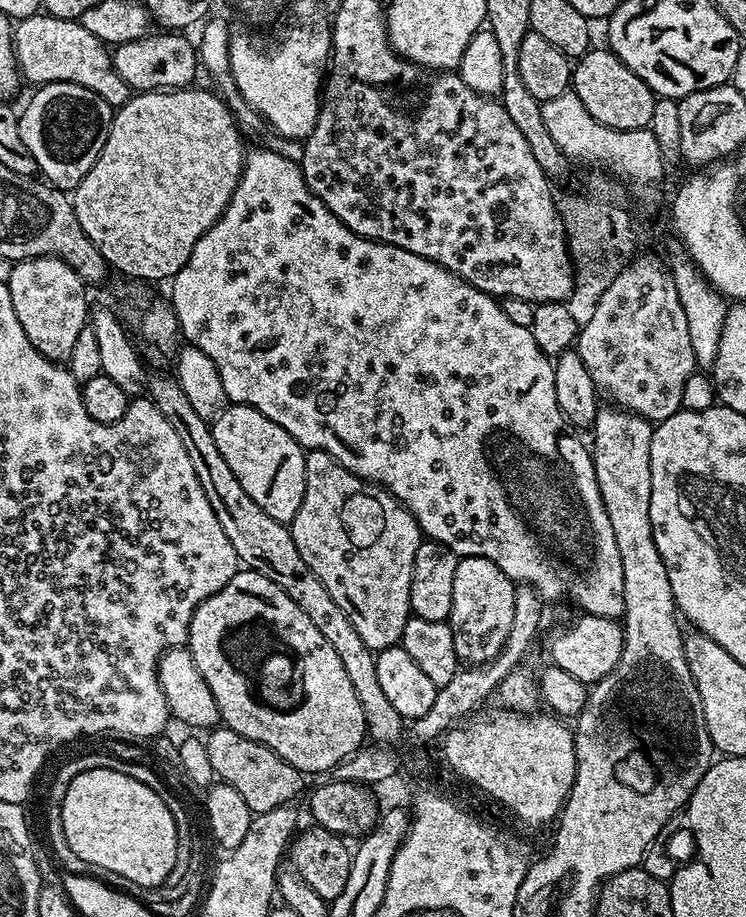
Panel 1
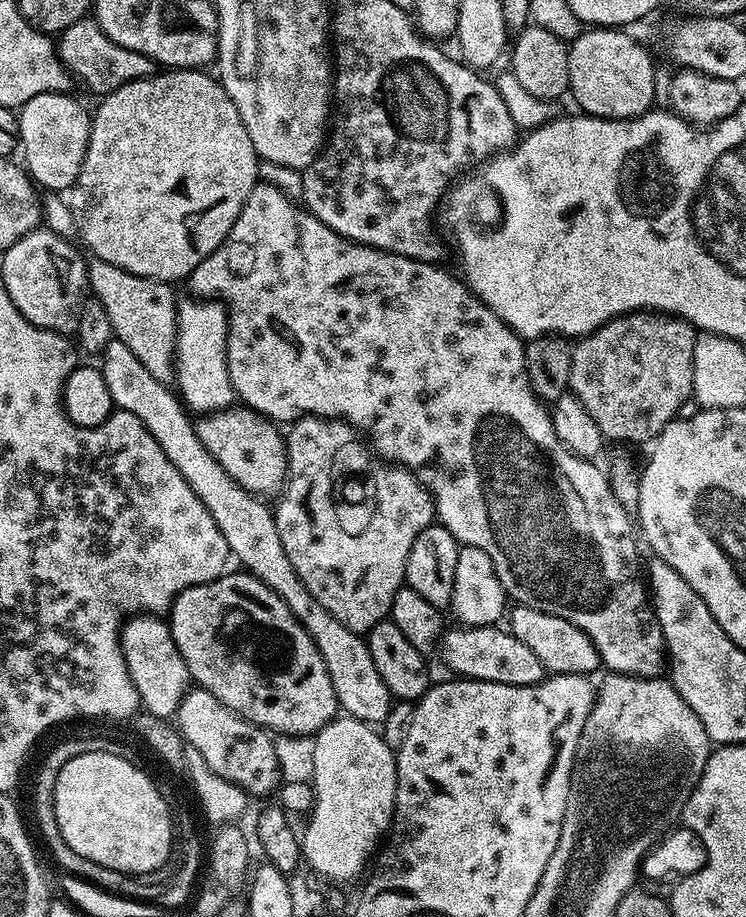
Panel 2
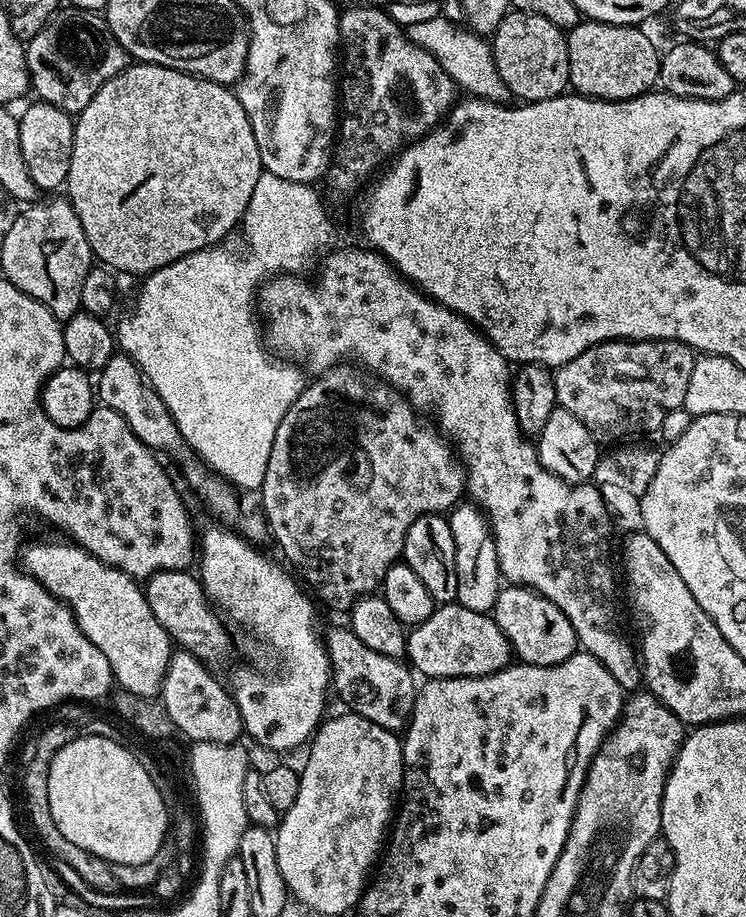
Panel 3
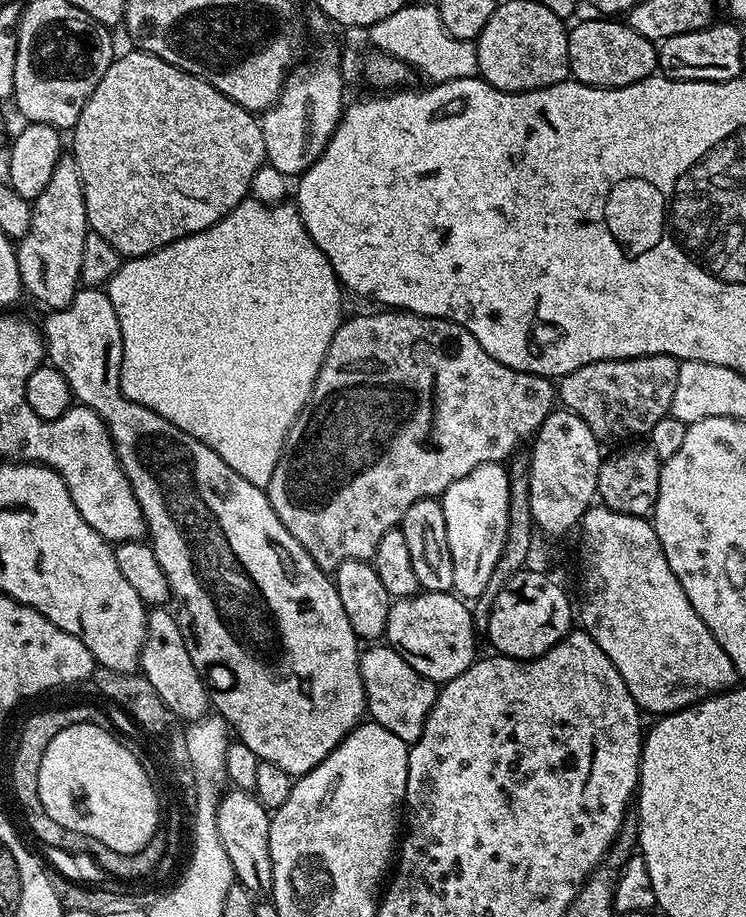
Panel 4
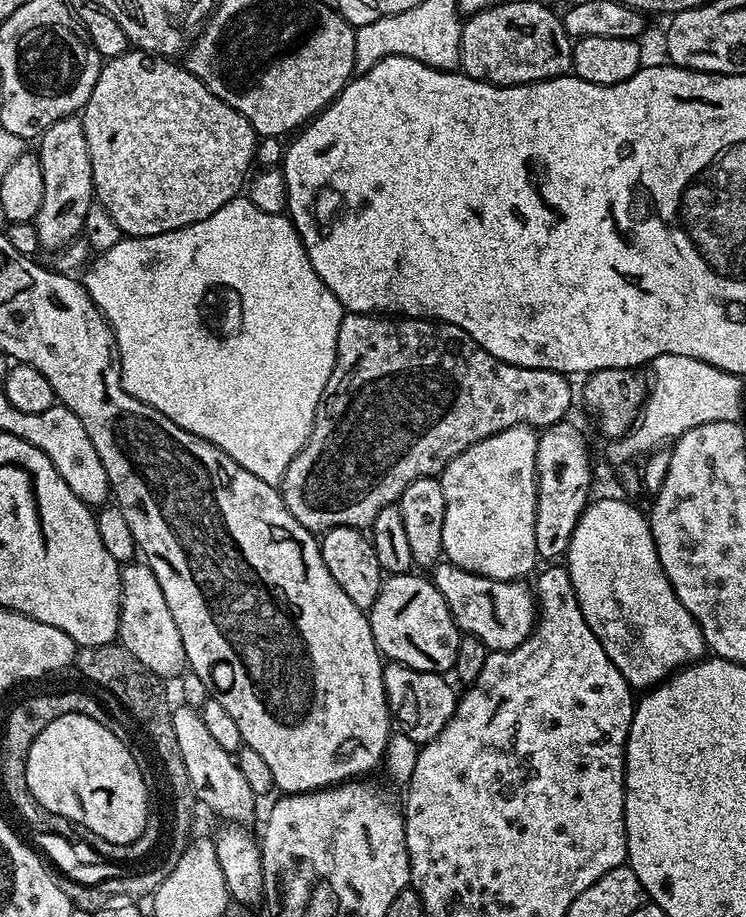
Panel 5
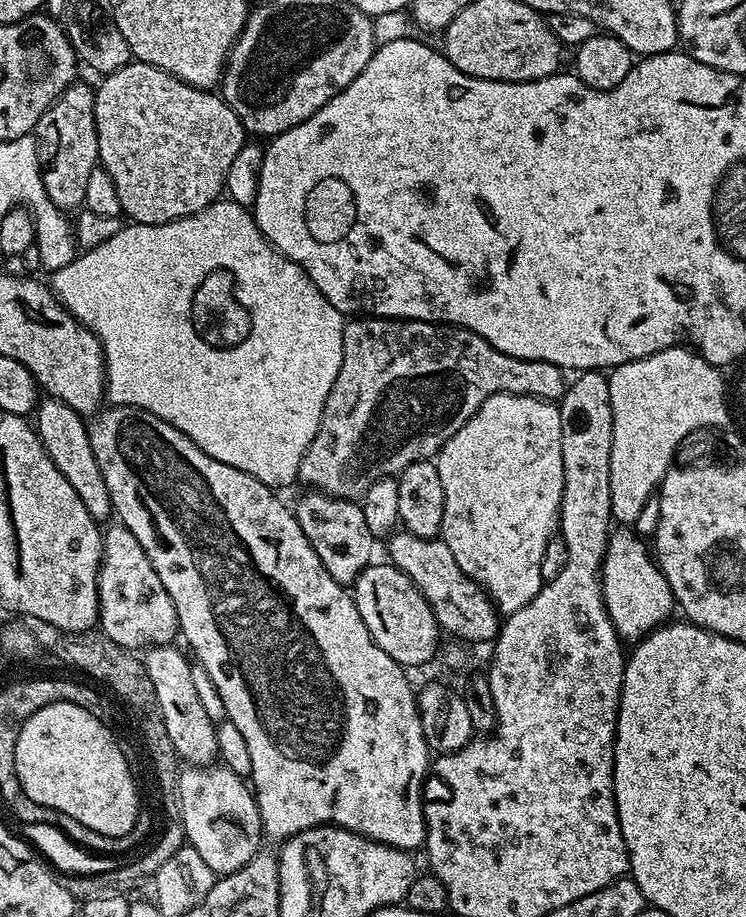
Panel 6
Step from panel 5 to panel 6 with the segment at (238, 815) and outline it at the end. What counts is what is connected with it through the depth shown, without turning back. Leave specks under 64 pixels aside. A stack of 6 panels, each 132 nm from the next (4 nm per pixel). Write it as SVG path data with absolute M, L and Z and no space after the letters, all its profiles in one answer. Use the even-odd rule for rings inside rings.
M157 644L147 649L142 659L146 674L150 674L150 682L154 682L158 714L166 726L166 734L170 734L170 742L174 742L177 757L188 766L208 766L217 759L216 724L198 698L190 675L193 661L185 656L172 644Z

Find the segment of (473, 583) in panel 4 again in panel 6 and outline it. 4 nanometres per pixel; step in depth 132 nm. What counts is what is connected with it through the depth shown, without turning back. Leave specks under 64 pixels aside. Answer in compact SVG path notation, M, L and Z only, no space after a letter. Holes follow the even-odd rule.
M495 392L490 398L486 398L486 402L482 402L480 409L468 419L462 426L462 430L458 430L454 438L450 438L441 446L434 457L434 463L438 470L438 478L442 478L442 494L446 494L440 536L446 542L446 546L450 546L450 554L454 554L454 562L458 562L460 569L491 598L497 612L507 614L522 610L522 606L526 606L526 602L530 602L530 598L534 598L534 594L538 594L538 590L544 585L542 554L546 552L546 542L553 539L560 514L564 475L562 474L562 418L559 407L553 401L539 396L525 396L519 392Z

